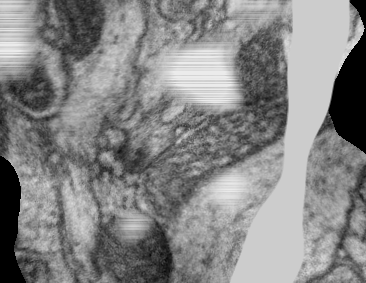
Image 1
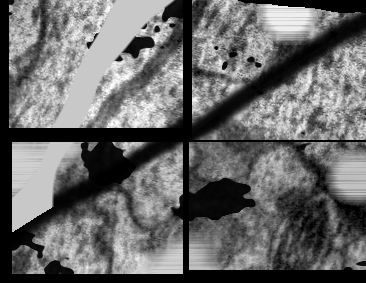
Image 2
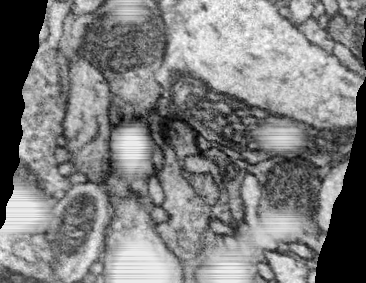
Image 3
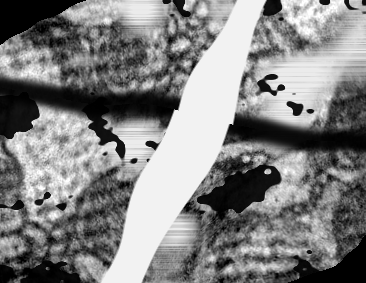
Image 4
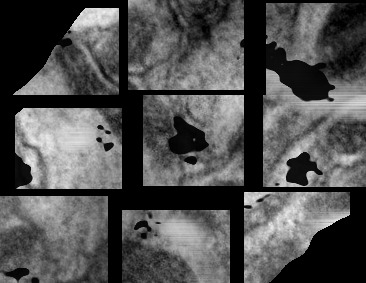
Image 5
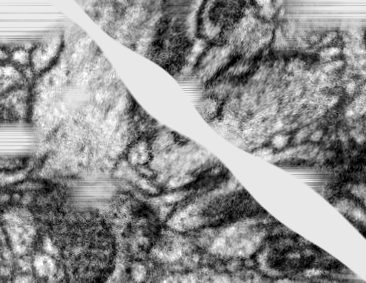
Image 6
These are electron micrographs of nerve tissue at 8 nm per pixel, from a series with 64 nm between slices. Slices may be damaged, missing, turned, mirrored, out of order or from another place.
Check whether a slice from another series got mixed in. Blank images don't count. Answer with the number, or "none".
2

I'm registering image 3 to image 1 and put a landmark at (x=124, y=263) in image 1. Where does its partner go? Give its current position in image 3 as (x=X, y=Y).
(x=112, y=31)

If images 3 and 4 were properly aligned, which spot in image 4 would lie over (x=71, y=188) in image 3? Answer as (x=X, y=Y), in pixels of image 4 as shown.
(x=319, y=176)

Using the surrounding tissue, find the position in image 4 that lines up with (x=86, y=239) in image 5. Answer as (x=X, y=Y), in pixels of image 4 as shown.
(x=63, y=182)

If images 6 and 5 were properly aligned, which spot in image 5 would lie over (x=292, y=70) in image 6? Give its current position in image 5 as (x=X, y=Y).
(x=219, y=35)

